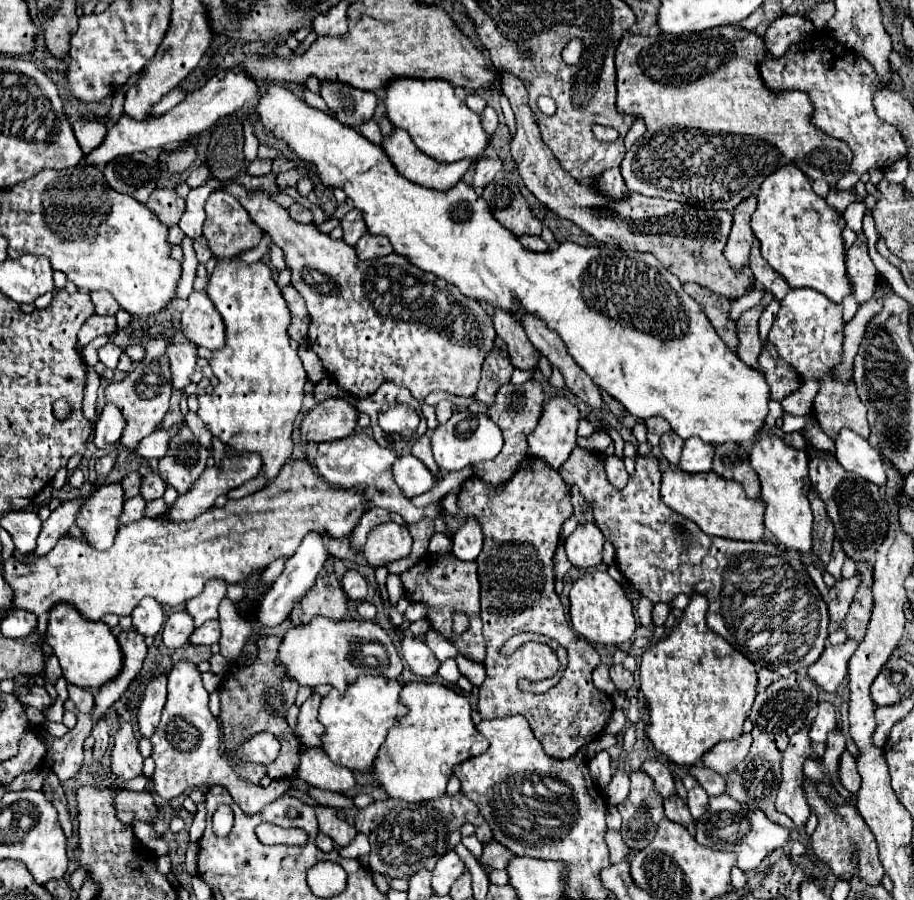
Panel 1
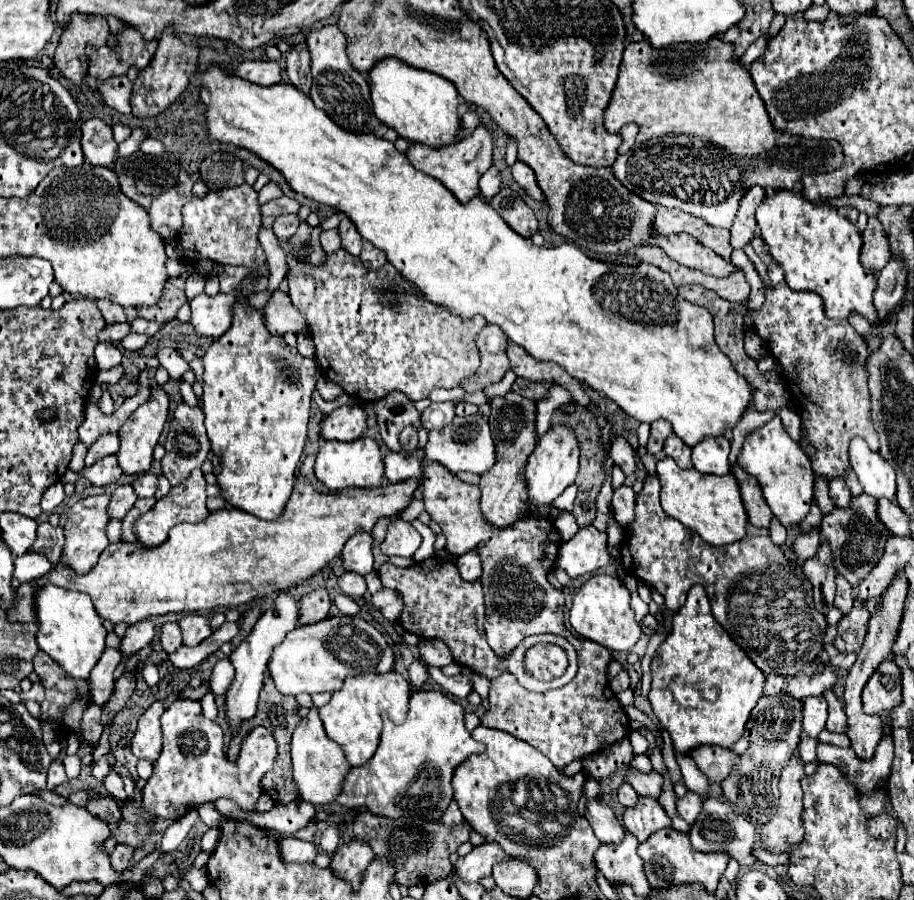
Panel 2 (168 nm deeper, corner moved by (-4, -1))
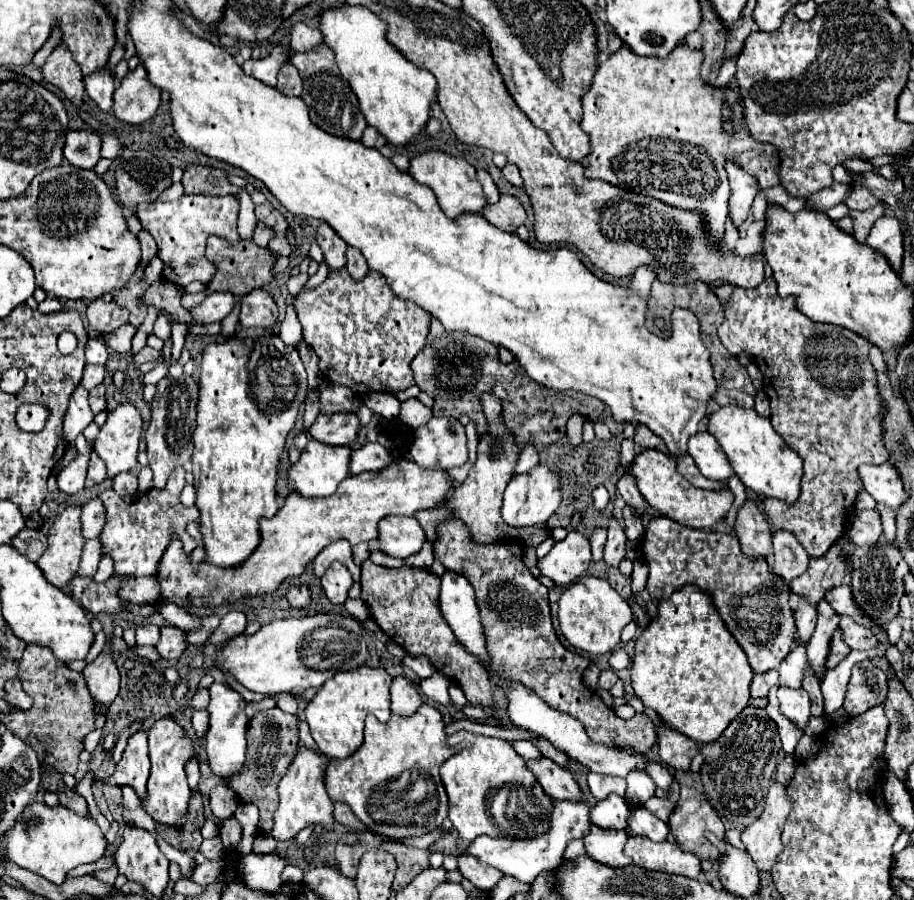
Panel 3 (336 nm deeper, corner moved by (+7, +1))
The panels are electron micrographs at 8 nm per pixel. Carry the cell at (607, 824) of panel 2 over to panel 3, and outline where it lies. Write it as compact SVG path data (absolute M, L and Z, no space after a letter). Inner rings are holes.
M544 758L544 760L530 760L528 762L528 768L534 772L536 780L542 784L544 792L552 798L560 798L560 800L572 800L572 802L582 802L584 800L584 794L580 790L580 786L576 784L574 776L558 766L556 762Z

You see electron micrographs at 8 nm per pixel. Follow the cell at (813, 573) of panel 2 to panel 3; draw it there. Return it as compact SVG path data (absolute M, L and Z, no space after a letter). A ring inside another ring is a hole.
M792 596L790 604L794 608L794 616L796 616L796 628L798 628L798 640L808 640L814 626L816 626L816 606L812 606L808 602L808 598L800 598L800 596Z

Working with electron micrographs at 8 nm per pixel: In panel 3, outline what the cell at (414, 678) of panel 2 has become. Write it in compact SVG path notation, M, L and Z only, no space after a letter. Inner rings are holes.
M396 676L390 686L392 694L392 712L400 716L408 716L418 710L422 704L422 698L416 690L416 686L406 678L406 676Z

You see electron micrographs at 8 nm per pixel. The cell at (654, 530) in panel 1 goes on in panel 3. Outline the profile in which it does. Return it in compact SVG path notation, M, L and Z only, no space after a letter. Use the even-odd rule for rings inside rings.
M654 516L640 540L640 558L650 570L646 590L656 602L668 600L680 586L700 586L712 598L728 632L746 652L754 672L778 668L796 644L796 622L788 602L788 584L772 574L766 560L748 558L736 536L726 532L700 532L680 526L670 518Z

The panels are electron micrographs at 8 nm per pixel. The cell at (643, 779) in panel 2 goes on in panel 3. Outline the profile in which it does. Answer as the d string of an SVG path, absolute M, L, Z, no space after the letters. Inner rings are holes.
M590 772L588 774L588 786L590 786L590 792L596 800L604 800L608 794L618 794L618 796L624 796L626 792L626 778L616 778L616 776L606 776L606 774L596 774L596 772Z

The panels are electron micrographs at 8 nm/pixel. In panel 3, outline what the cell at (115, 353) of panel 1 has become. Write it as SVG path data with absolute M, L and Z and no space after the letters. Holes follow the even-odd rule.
M90 338L86 344L86 362L88 364L98 364L104 366L108 360L108 350L106 344L100 338Z

